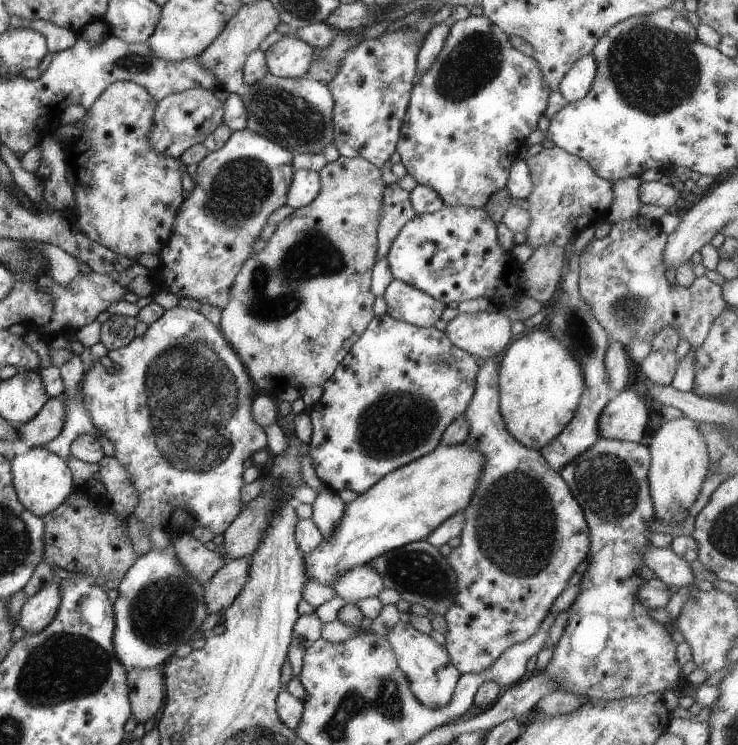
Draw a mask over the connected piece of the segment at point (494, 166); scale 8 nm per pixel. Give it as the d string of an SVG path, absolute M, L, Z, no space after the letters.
M483 15L455 21L429 70L413 78L395 151L406 174L434 190L445 206L483 207L493 192L506 186L511 163L519 158L525 138L543 116L551 90L543 82L537 61L511 46L508 37Z

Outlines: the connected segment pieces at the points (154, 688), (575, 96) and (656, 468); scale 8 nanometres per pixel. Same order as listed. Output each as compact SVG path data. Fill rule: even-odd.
M160 668L129 669L126 672L130 711L136 722L157 717L164 704L164 684Z
M589 54L578 58L571 68L564 72L557 89L567 103L579 100L587 94L596 68L595 59Z
M681 415L678 419L663 422L647 446L650 463L647 473L648 489L653 503L656 520L677 525L683 522L684 515L672 515L669 505L677 502L687 512L697 498L701 483L708 474L708 452L703 437L696 429L696 422L688 416Z

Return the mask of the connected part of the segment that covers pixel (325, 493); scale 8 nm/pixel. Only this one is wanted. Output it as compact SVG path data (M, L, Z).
M329 488L323 489L316 494L315 501L312 506L312 514L310 519L319 529L322 537L326 539L332 533L338 520L342 517L345 505L337 493Z

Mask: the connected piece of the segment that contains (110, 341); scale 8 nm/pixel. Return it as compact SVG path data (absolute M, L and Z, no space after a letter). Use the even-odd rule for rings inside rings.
M109 315L100 324L100 342L107 351L124 347L135 338L133 327L137 319L127 315Z

